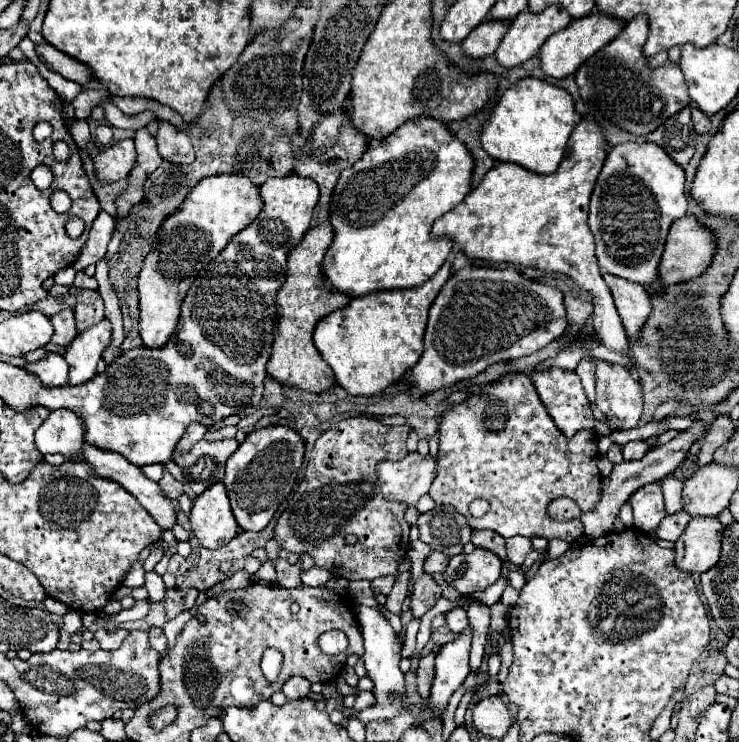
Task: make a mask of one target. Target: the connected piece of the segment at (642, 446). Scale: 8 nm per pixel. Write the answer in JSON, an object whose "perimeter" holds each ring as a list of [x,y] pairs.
{"perimeter":[[[631,441],[623,445],[623,459],[635,461],[635,459],[641,459],[647,451],[649,451],[649,445],[645,441]]]}

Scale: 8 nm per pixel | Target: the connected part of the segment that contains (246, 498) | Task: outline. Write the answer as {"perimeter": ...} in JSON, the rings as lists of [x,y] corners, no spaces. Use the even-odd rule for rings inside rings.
{"perimeter":[[[269,425],[265,429],[251,431],[227,459],[223,483],[227,483],[231,511],[243,531],[263,531],[269,525],[277,507],[289,497],[295,485],[303,455],[305,443],[297,431],[285,425]]]}

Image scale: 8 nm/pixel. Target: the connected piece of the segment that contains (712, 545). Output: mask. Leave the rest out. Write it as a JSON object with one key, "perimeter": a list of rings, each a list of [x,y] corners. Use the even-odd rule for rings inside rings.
{"perimeter":[[[693,517],[675,543],[677,567],[687,573],[705,573],[721,553],[723,525],[717,517]]]}

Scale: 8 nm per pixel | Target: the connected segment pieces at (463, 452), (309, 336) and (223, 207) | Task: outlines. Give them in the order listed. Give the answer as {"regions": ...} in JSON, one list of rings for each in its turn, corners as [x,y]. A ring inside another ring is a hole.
{"regions":[[[[507,373],[493,383],[481,387],[479,393],[469,395],[463,403],[453,405],[443,411],[439,423],[439,473],[429,489],[429,495],[437,505],[453,505],[461,515],[467,517],[471,529],[491,529],[501,537],[509,539],[513,535],[523,537],[545,537],[545,539],[565,539],[567,543],[577,541],[583,535],[583,523],[571,519],[567,523],[555,523],[549,517],[547,505],[557,497],[573,499],[583,513],[591,511],[601,495],[601,475],[597,469],[597,435],[595,431],[579,431],[571,439],[563,437],[549,419],[539,395],[525,373]],[[473,499],[485,499],[489,511],[483,517],[473,517],[469,513],[469,503]]],[[[323,221],[315,227],[311,227],[305,233],[305,237],[301,239],[301,243],[289,253],[289,259],[287,259],[289,273],[287,273],[283,287],[277,293],[277,309],[279,309],[281,317],[277,317],[273,353],[267,363],[267,373],[273,379],[277,379],[279,383],[297,387],[301,391],[321,393],[321,391],[329,391],[335,383],[333,369],[323,361],[317,347],[313,345],[315,325],[325,315],[329,315],[331,311],[343,309],[351,301],[349,295],[331,287],[323,275],[323,267],[321,267],[323,257],[325,257],[325,251],[331,245],[333,237],[335,237],[335,229],[329,221]]],[[[213,175],[199,181],[181,207],[165,219],[139,273],[139,333],[145,347],[163,347],[177,327],[183,297],[197,273],[215,259],[225,243],[245,229],[263,209],[259,187],[243,175]]]]}

